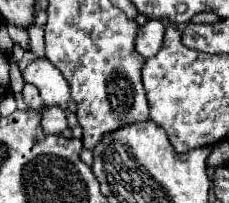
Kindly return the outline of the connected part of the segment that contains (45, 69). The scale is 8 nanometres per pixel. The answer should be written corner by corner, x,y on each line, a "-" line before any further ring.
36,58
30,62
22,76
24,82
30,82
40,90
40,96
46,100
46,104
56,104
66,110
70,102
70,84
66,84
62,72
58,72
48,58

